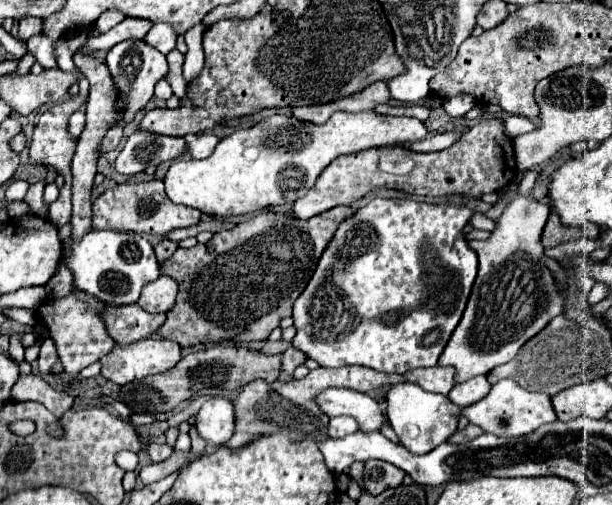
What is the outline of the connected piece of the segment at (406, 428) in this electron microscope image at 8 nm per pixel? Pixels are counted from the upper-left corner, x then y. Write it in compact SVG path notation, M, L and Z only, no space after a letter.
M413 383L393 385L385 397L385 413L387 419L399 437L399 443L413 455L423 455L445 443L455 431L461 409L449 401L449 397L439 393L429 393Z

